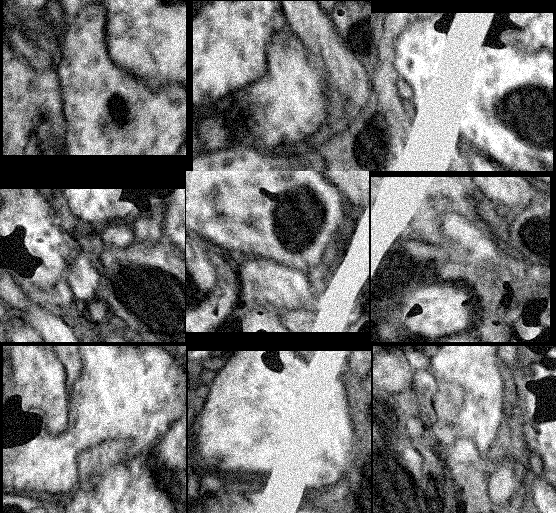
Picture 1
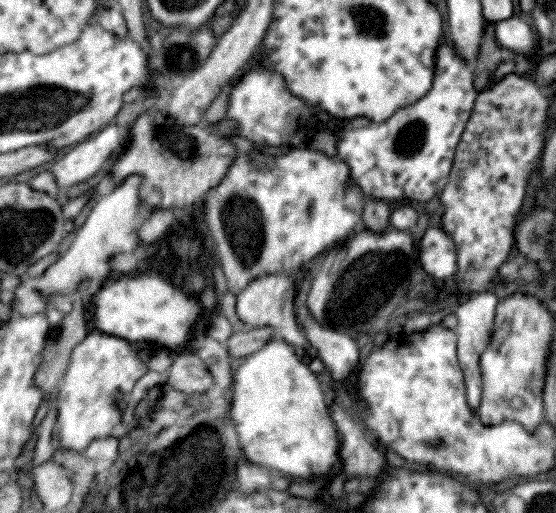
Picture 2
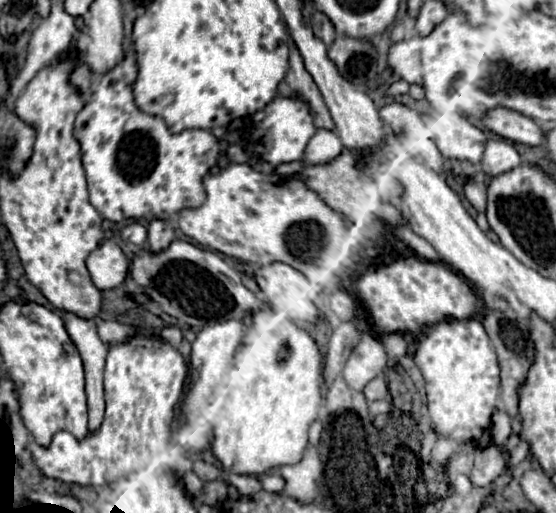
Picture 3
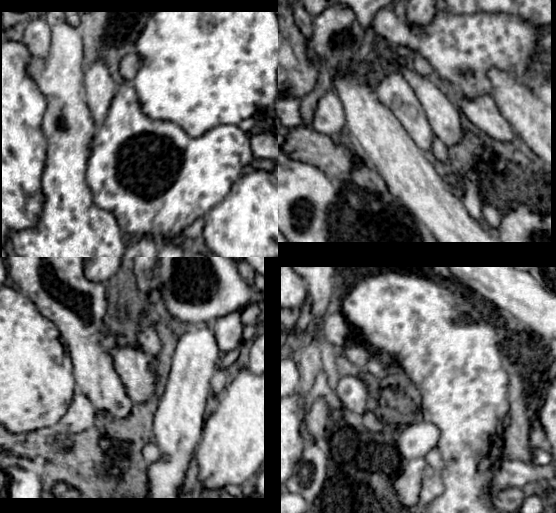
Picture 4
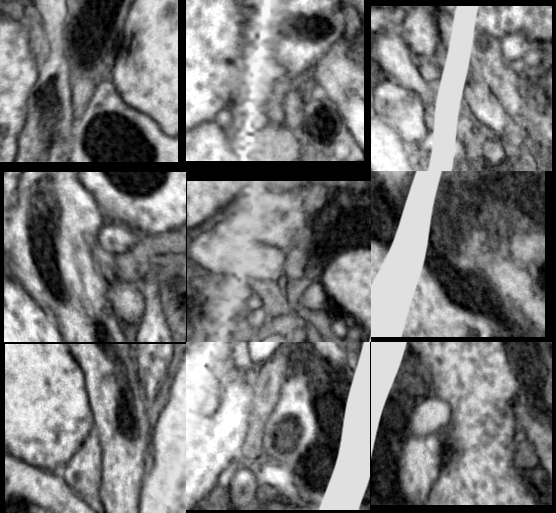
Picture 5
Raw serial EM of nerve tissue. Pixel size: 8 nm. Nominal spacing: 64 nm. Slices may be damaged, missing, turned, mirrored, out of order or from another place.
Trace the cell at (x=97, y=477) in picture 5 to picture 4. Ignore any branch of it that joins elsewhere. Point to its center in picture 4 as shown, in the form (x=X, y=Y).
(x=80, y=416)

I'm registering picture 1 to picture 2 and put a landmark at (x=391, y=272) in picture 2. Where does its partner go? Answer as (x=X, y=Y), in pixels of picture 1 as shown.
(x=136, y=290)

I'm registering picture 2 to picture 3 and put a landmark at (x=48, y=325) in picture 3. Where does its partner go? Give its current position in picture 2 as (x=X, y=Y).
(x=506, y=313)

